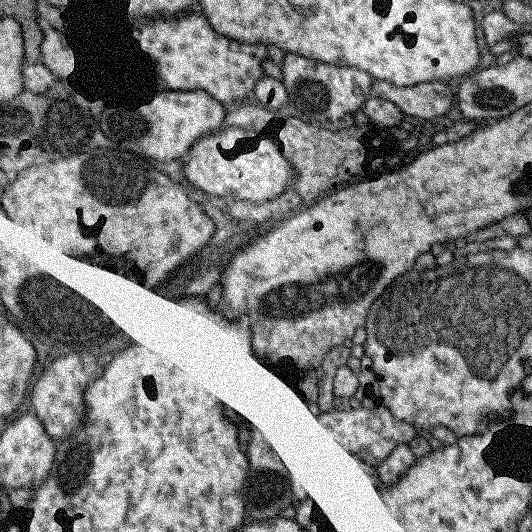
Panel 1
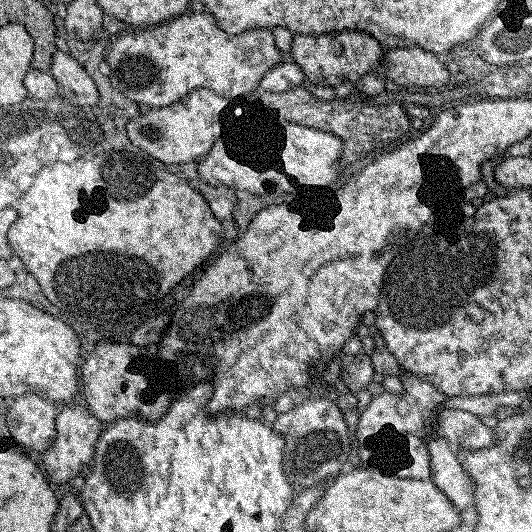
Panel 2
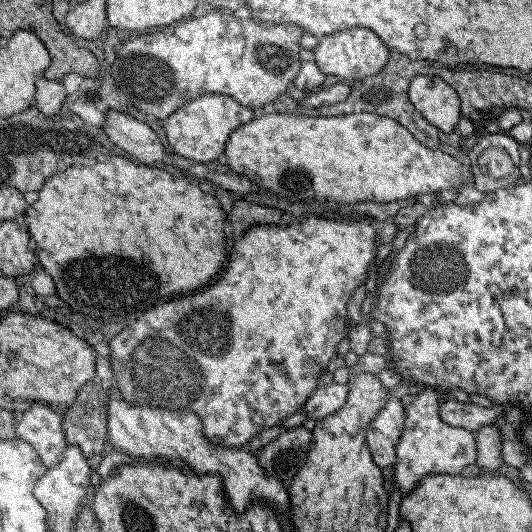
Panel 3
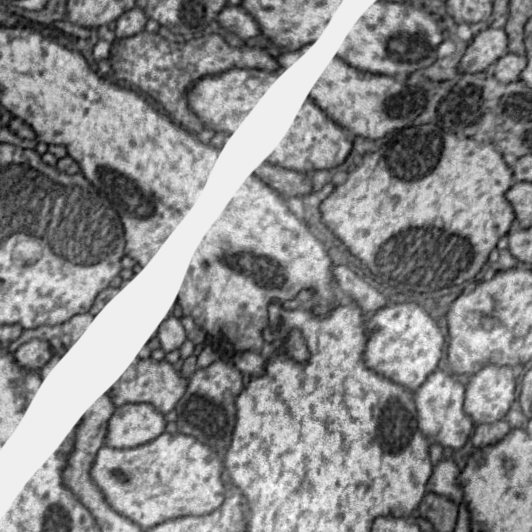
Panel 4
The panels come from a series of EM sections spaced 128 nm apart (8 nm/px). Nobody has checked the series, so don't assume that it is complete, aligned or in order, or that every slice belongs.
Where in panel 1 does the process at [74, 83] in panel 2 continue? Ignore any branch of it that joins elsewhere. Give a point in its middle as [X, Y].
[57, 53]

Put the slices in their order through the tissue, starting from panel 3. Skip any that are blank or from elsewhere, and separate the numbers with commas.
3, 2, 4, 1

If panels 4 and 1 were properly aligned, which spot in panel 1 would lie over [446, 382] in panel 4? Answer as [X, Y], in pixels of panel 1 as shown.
[23, 433]

